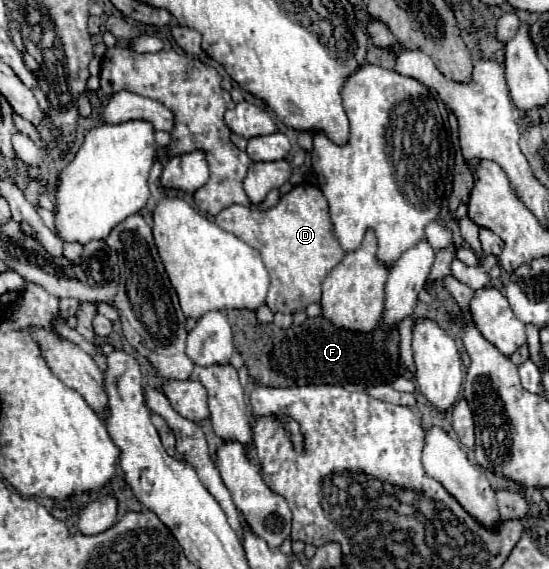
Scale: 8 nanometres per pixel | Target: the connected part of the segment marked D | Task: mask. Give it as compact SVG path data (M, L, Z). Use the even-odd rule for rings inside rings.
M308 182L294 186L268 210L232 204L216 216L216 224L262 254L264 266L270 274L266 304L272 312L296 312L312 302L320 302L322 280L346 254L334 236L334 224L324 194Z

